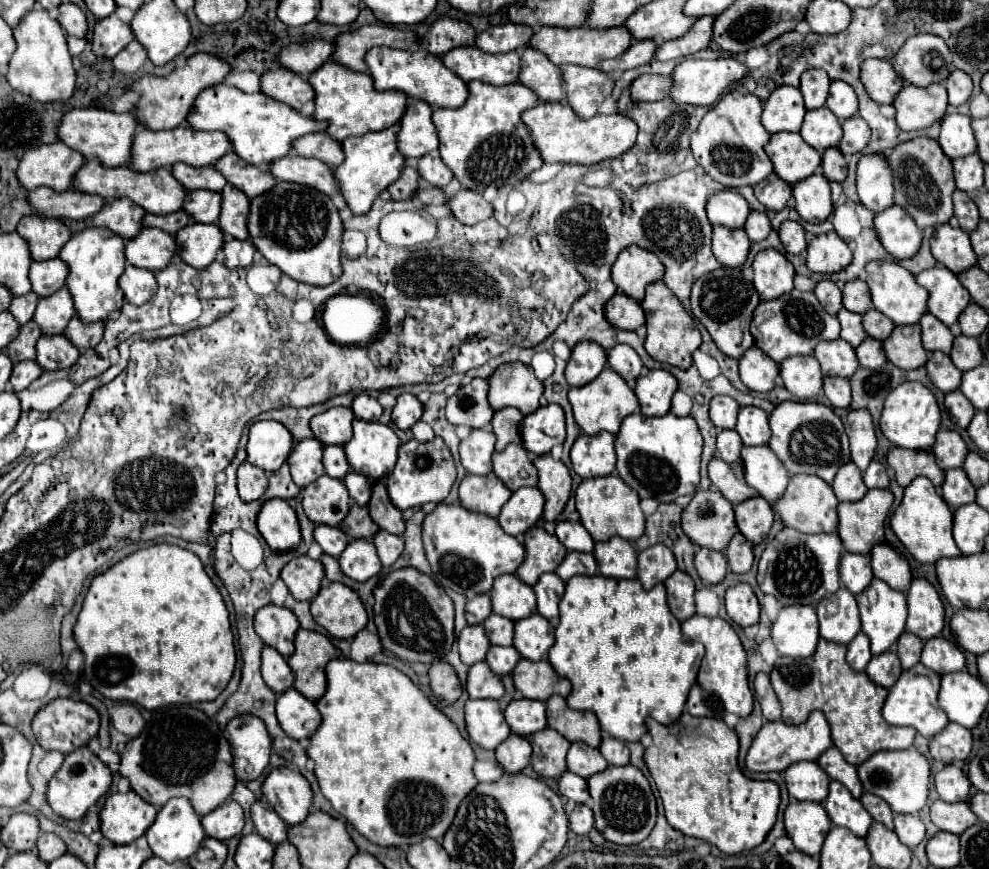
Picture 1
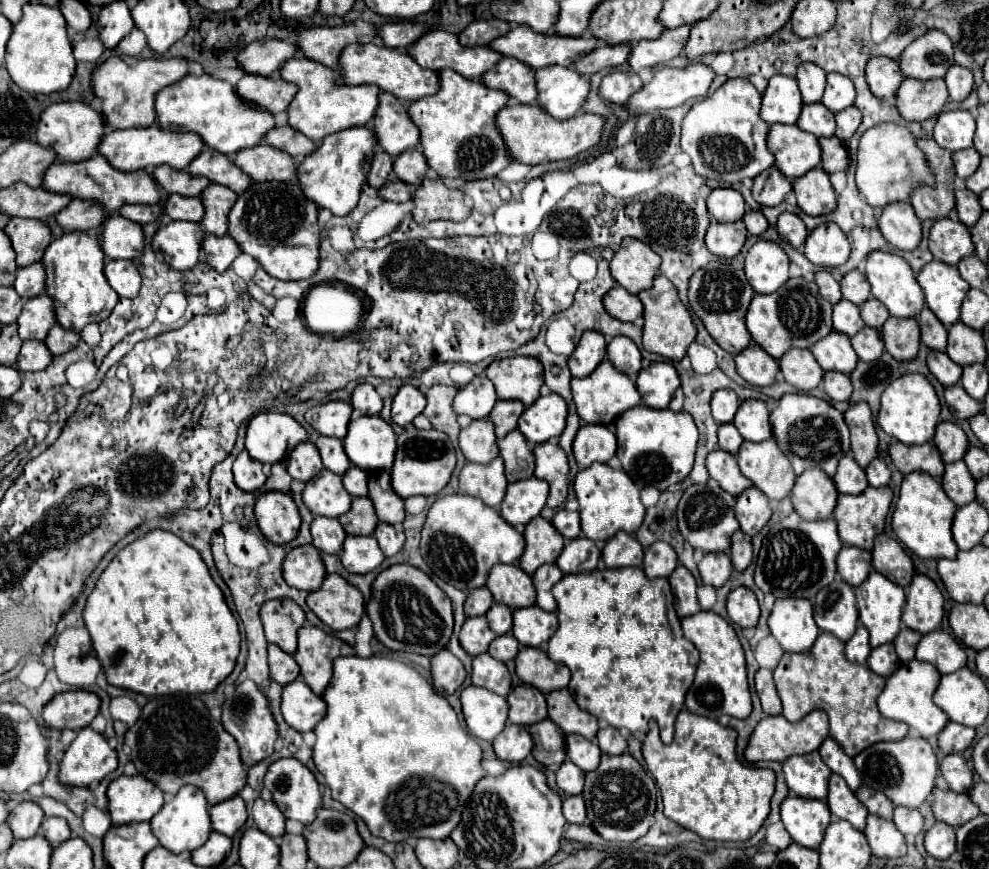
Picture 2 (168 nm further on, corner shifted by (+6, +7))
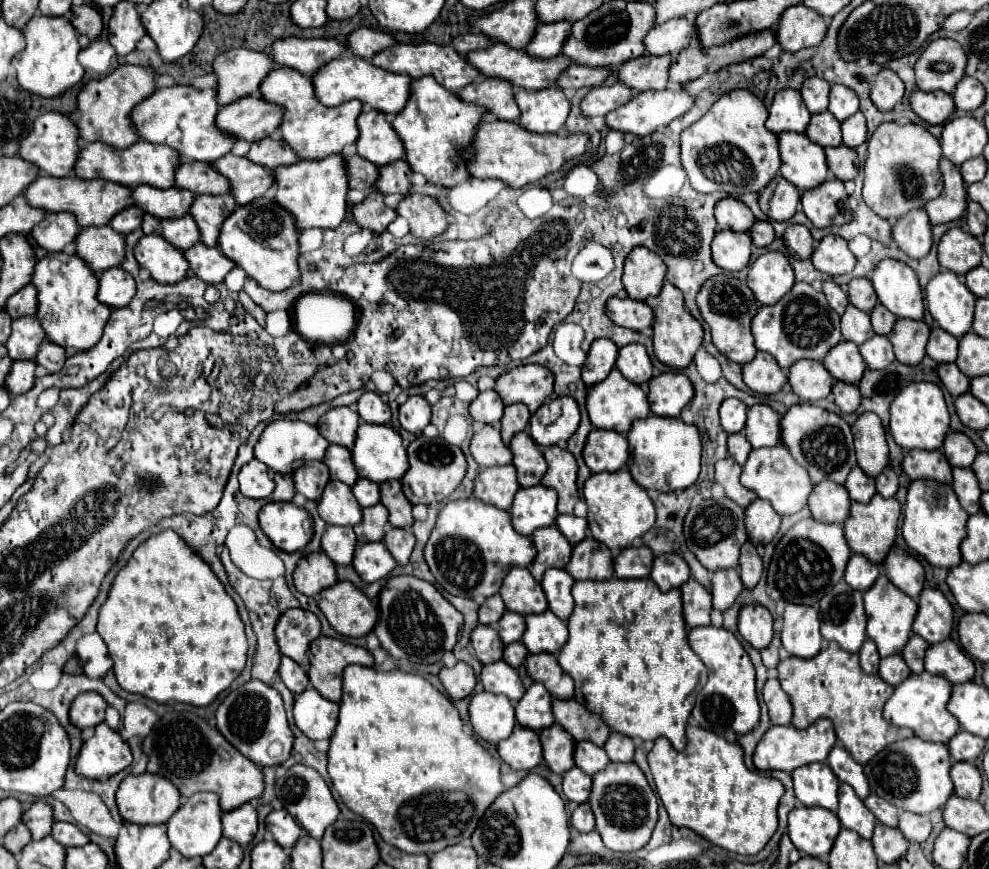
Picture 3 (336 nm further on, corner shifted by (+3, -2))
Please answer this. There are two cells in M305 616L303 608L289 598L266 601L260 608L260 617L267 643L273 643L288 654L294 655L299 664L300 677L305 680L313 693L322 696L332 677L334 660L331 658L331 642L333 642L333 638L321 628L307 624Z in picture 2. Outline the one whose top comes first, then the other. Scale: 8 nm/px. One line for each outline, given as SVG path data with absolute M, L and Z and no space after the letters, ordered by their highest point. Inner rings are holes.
M289 598L266 601L260 608L260 617L267 643L273 643L288 654L295 655L298 630L307 624L306 614Z
M310 624L298 630L298 647L294 655L299 664L300 677L313 693L322 696L332 677L331 642L333 638Z

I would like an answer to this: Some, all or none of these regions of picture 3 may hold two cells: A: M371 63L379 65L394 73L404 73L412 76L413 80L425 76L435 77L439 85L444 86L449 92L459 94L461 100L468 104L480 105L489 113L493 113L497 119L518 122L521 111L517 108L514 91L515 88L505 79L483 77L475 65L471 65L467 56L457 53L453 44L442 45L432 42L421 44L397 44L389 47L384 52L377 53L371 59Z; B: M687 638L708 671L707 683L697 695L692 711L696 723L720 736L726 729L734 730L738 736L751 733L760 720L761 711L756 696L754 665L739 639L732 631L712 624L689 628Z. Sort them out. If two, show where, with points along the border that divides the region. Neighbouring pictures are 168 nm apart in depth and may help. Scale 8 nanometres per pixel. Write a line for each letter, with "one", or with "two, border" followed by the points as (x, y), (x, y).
A: two, border (484, 77), (467, 84), (459, 93)
B: one

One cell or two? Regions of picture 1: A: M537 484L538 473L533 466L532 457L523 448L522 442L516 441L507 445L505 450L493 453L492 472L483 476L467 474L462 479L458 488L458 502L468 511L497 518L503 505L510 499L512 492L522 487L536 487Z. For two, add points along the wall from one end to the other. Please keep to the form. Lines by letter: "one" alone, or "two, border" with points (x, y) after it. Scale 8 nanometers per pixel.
A: two, border (491, 472), (502, 482), (512, 491)

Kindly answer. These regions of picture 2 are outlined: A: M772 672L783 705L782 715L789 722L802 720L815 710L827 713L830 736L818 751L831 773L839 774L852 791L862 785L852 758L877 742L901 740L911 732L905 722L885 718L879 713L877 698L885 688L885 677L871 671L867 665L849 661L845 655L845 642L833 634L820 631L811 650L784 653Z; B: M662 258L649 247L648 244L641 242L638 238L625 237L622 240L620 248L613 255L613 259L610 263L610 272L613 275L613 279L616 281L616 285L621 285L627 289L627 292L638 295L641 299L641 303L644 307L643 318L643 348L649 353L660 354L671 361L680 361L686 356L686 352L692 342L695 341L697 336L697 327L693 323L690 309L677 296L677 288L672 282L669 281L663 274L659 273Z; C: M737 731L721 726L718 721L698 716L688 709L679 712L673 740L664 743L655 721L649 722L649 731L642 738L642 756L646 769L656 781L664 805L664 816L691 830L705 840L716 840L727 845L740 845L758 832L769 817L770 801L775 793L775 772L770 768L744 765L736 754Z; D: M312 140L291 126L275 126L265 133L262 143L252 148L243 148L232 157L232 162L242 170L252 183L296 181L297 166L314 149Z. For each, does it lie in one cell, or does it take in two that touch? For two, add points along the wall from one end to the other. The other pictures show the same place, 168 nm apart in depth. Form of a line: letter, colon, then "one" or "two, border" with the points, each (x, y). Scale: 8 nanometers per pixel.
A: two, border (830, 734), (840, 747), (851, 759)
B: two, border (658, 272), (653, 278), (652, 285), (649, 288), (643, 289), (638, 295)
C: one
D: two, border (262, 143), (268, 143), (280, 151), (285, 151), (298, 162)

